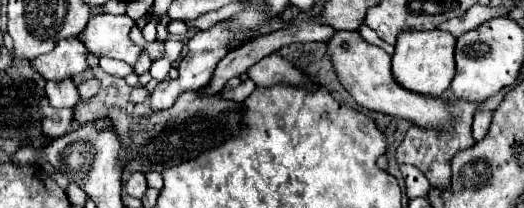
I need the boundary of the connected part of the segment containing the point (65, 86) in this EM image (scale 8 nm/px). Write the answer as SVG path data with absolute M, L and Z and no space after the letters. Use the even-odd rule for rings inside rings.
M72 80L46 82L46 96L54 108L74 108L78 102L76 84Z

